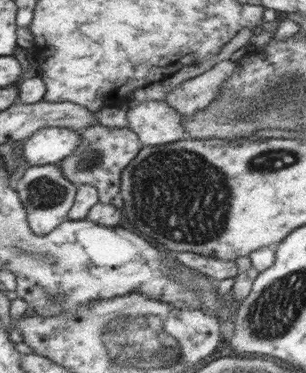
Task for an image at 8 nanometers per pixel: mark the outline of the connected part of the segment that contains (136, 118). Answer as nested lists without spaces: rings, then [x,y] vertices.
[[[145,101],[126,110],[128,127],[144,147],[191,140],[182,126],[181,114],[166,102]]]

